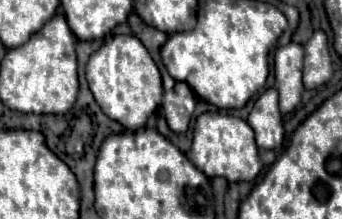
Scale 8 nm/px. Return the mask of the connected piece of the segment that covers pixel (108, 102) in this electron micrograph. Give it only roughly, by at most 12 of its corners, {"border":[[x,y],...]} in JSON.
{"border":[[134,34],[104,42],[86,80],[106,116],[142,128],[164,94]]}

